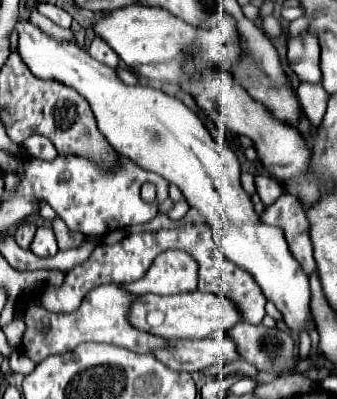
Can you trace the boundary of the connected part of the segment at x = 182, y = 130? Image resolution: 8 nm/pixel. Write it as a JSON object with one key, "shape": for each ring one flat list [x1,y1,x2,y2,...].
{"shape":[[18,21,16,29,20,33,18,53,30,71,42,79,58,79,74,87,88,99,100,133,122,157,128,157,138,167,154,171,178,185,188,203,196,207,214,229,214,239,226,257,256,279,266,299,284,315,288,329,294,335,302,331,308,333,312,349,320,353,318,331,310,327,312,293,308,275,290,255,282,229,264,225,256,215,250,195,240,185,240,163,231,147,227,143,216,143,196,113,176,97,154,87,122,83,112,67,98,63,76,45,66,45,44,35,28,21]]}

